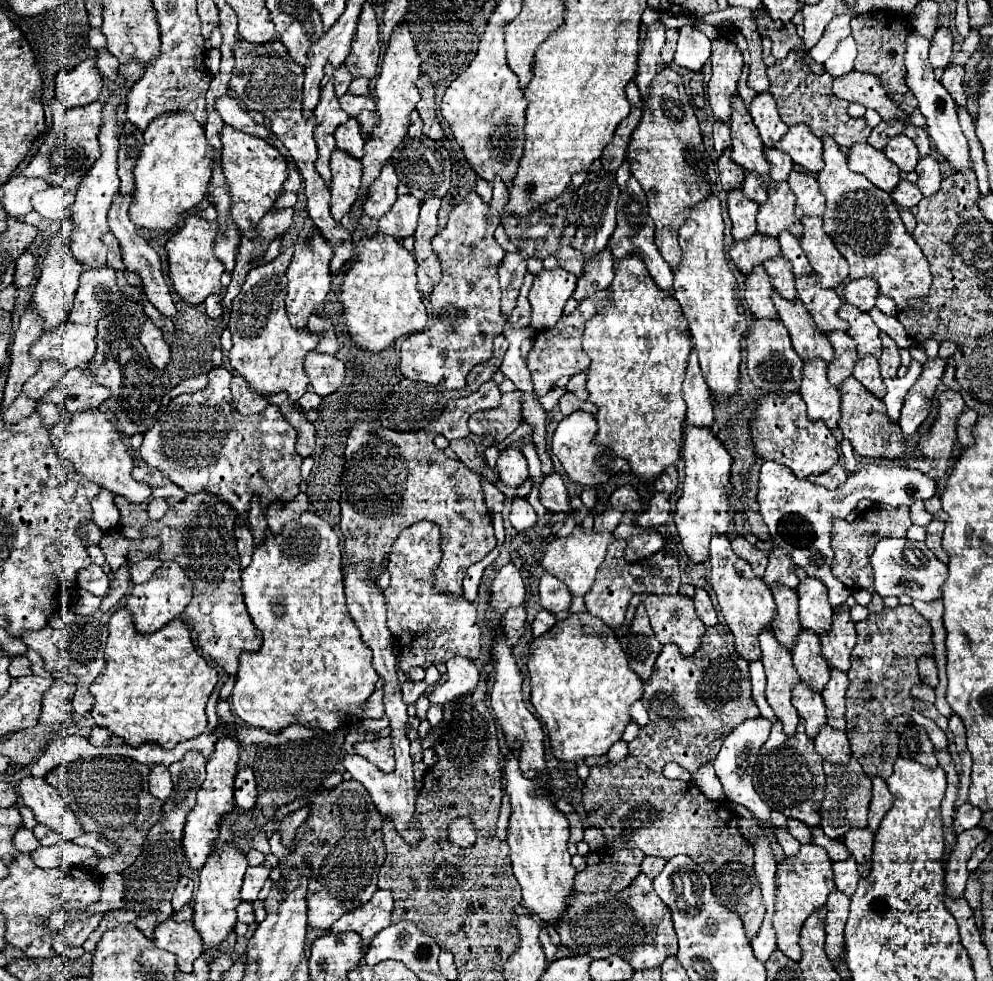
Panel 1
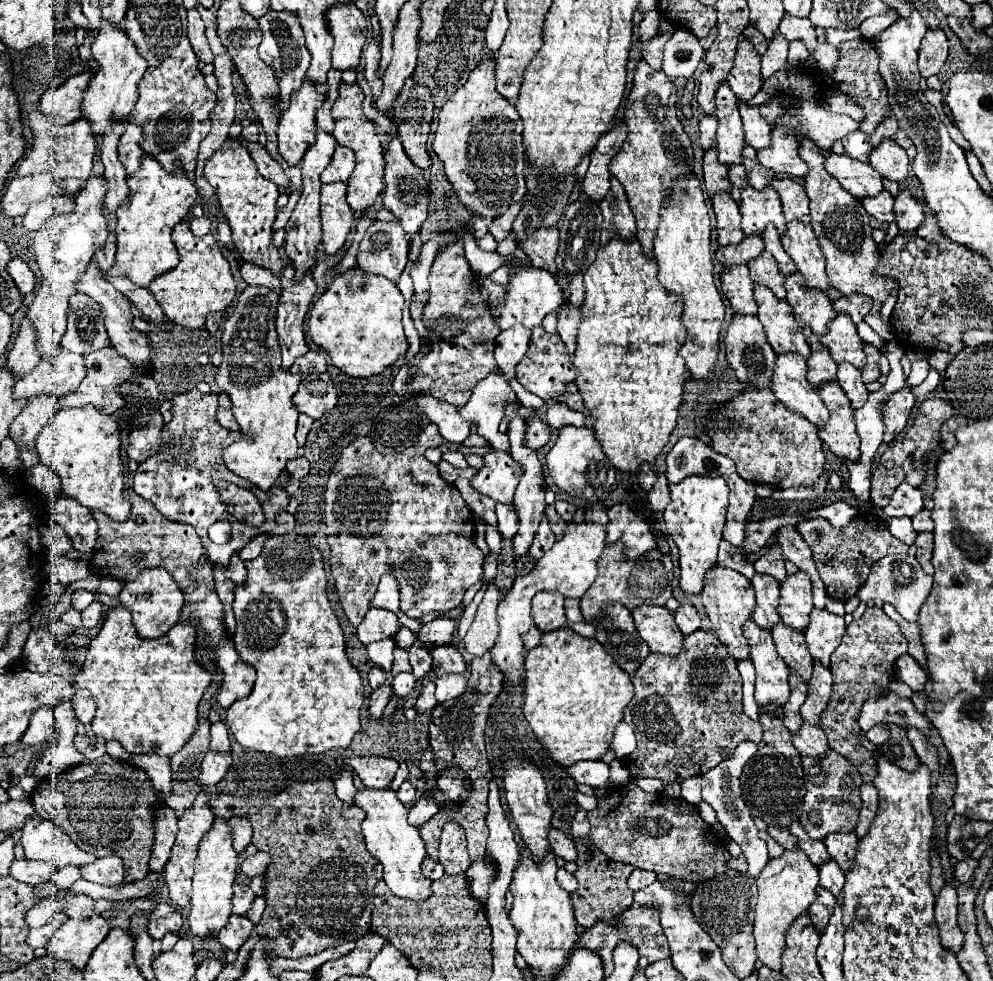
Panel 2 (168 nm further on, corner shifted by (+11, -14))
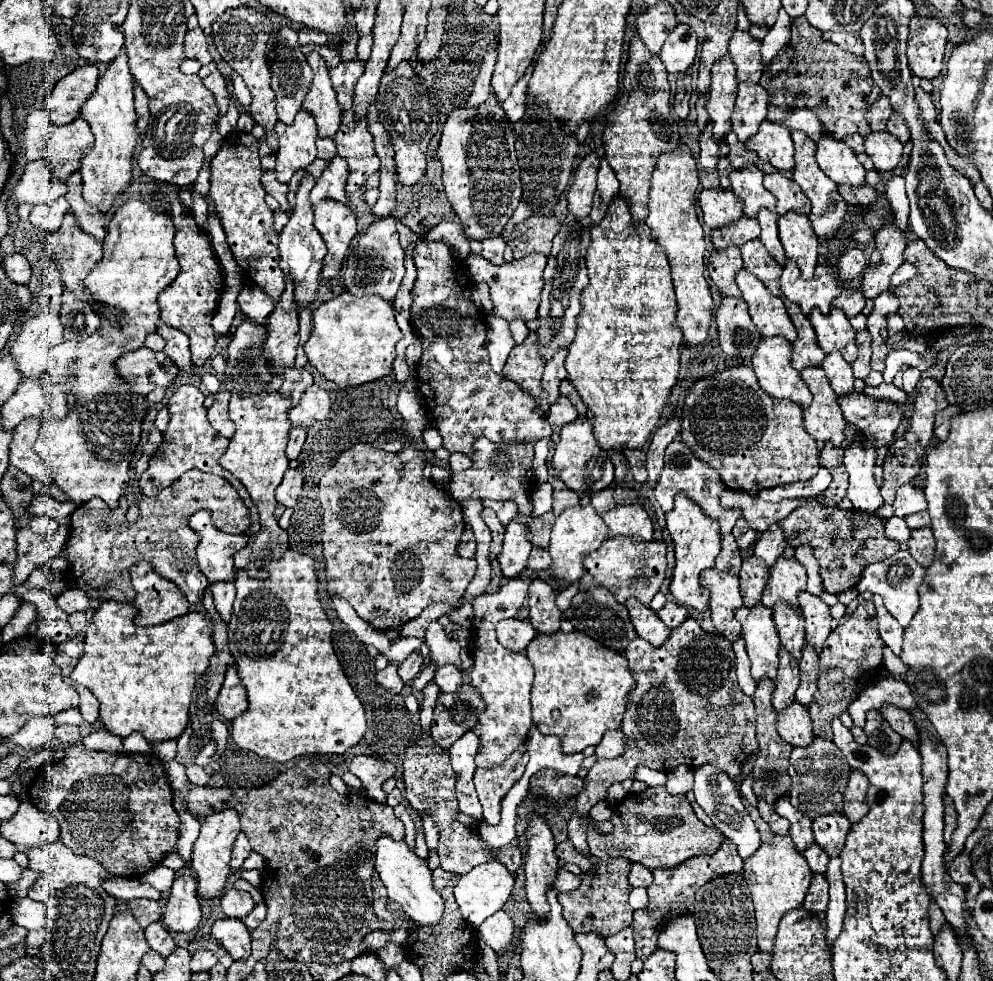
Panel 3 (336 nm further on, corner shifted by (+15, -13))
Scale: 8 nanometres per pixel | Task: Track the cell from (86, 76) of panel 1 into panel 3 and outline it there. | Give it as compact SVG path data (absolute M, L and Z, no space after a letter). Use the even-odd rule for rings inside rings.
M86 65L56 83L48 99L44 99L44 111L50 115L54 125L68 125L72 123L88 95L96 89L98 83L98 69L96 65Z

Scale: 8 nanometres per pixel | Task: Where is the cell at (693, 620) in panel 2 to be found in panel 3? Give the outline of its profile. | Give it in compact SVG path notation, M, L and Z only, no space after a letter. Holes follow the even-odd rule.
M668 601L668 603L658 611L658 617L660 617L670 629L674 629L674 627L678 627L680 623L684 623L684 621L690 617L690 613L688 613L688 609L686 609L684 605L678 605L678 603Z

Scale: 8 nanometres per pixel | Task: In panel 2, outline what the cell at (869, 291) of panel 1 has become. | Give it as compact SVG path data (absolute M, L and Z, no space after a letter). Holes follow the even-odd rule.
M848 294L848 296L842 296L834 302L834 310L846 312L854 324L864 320L864 316L870 312L870 306L872 306L872 300L862 294Z

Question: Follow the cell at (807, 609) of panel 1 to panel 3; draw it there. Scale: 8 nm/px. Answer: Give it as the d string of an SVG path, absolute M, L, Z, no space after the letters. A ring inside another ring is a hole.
M778 559L776 567L770 569L770 577L762 595L762 605L772 609L778 601L798 607L798 595L806 591L806 569L792 559Z

